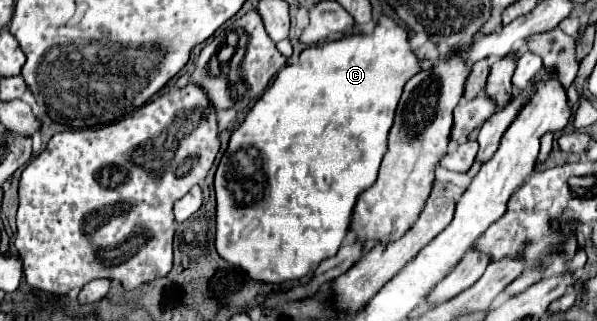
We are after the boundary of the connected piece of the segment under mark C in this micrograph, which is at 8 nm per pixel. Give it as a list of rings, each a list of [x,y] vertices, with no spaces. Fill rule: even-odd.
[[[381,17],[371,35],[351,35],[339,41],[311,45],[297,61],[287,63],[251,107],[245,121],[233,131],[223,163],[215,173],[215,247],[219,257],[241,267],[249,279],[271,285],[297,281],[323,259],[333,257],[349,229],[359,193],[369,189],[377,179],[377,169],[385,155],[385,139],[393,125],[403,85],[415,73],[431,70],[433,66],[431,61],[419,63],[415,59],[405,29],[389,17]],[[249,147],[259,151],[259,171],[231,171],[229,159],[237,151],[249,151]]]

